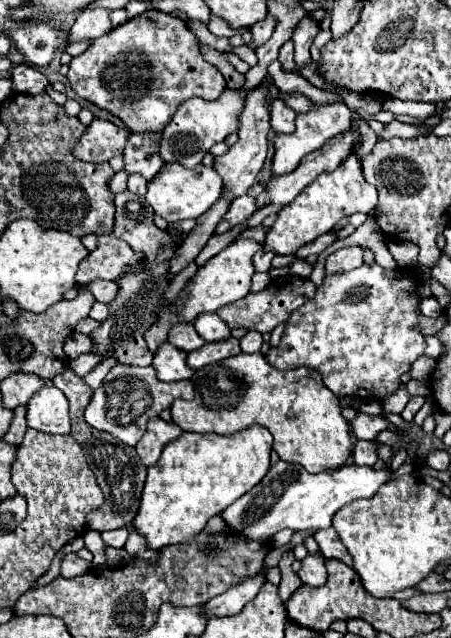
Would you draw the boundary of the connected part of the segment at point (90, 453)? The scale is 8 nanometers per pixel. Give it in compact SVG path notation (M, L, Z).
M67 368L63 374L55 376L53 384L67 396L67 400L71 404L71 408L69 408L69 412L71 412L71 436L83 446L87 464L93 470L97 484L105 496L105 504L87 516L87 528L103 532L103 530L117 530L117 528L129 526L133 522L137 510L139 510L141 490L143 490L147 468L141 464L135 448L129 448L129 452L127 452L125 444L121 444L117 438L109 436L109 432L101 432L101 430L93 428L85 422L83 412L89 406L93 390L79 376L75 376L75 372L71 368Z

